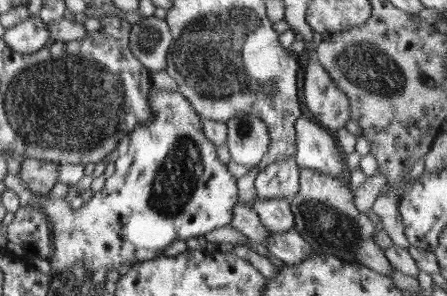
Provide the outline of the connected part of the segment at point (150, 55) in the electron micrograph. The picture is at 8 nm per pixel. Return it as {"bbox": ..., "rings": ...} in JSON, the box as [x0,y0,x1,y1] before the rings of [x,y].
{"bbox":[128,17,173,73],"rings":[[[143,17],[130,27],[128,41],[133,56],[151,73],[166,70],[173,43],[166,19]]]}

